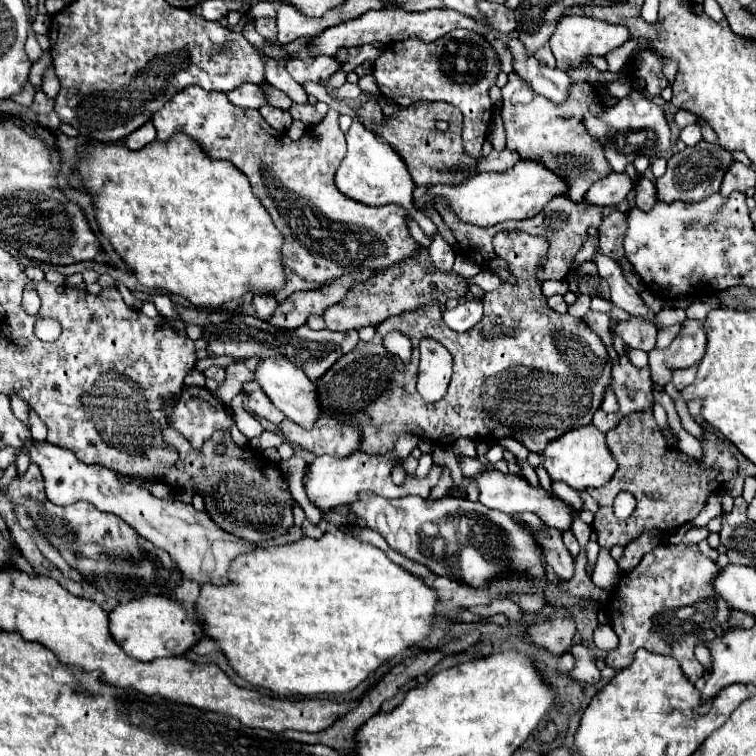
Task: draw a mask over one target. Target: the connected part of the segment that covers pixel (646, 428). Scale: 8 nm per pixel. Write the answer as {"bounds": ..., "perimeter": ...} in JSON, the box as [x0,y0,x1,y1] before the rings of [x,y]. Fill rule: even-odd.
{"bounds":[586,411,738,549],"perimeter":[[[648,411],[648,413],[622,417],[620,423],[606,433],[606,441],[618,463],[618,469],[604,487],[586,489],[600,505],[598,513],[594,515],[592,527],[598,535],[598,545],[602,549],[612,549],[614,545],[626,547],[628,543],[636,541],[642,533],[648,533],[648,531],[670,533],[680,529],[704,509],[706,499],[714,489],[720,489],[726,481],[738,475],[734,455],[714,433],[706,431],[708,441],[702,445],[704,459],[694,461],[682,451],[678,451],[678,447],[670,447],[664,435],[652,429],[658,429],[658,425],[652,413]],[[620,491],[630,491],[636,497],[636,509],[624,521],[620,521],[612,509],[614,497]]]}

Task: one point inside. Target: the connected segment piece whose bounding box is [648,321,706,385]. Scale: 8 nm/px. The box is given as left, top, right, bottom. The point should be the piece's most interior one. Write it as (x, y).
(686, 350)

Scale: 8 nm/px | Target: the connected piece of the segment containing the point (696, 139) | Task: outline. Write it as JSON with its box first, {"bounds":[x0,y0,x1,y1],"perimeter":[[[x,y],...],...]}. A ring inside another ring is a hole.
{"bounds":[680,123,702,145],"perimeter":[[[694,123],[694,125],[688,125],[680,131],[680,139],[686,143],[686,145],[698,145],[702,141],[702,135],[700,135],[700,127]]]}

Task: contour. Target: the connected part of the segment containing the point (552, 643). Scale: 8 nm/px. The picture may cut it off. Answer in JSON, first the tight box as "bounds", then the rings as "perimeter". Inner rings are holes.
{"bounds":[528,611,574,653],"perimeter":[[[558,611],[548,621],[540,621],[528,627],[528,639],[552,653],[562,653],[570,649],[574,631],[574,621],[564,611]]]}

